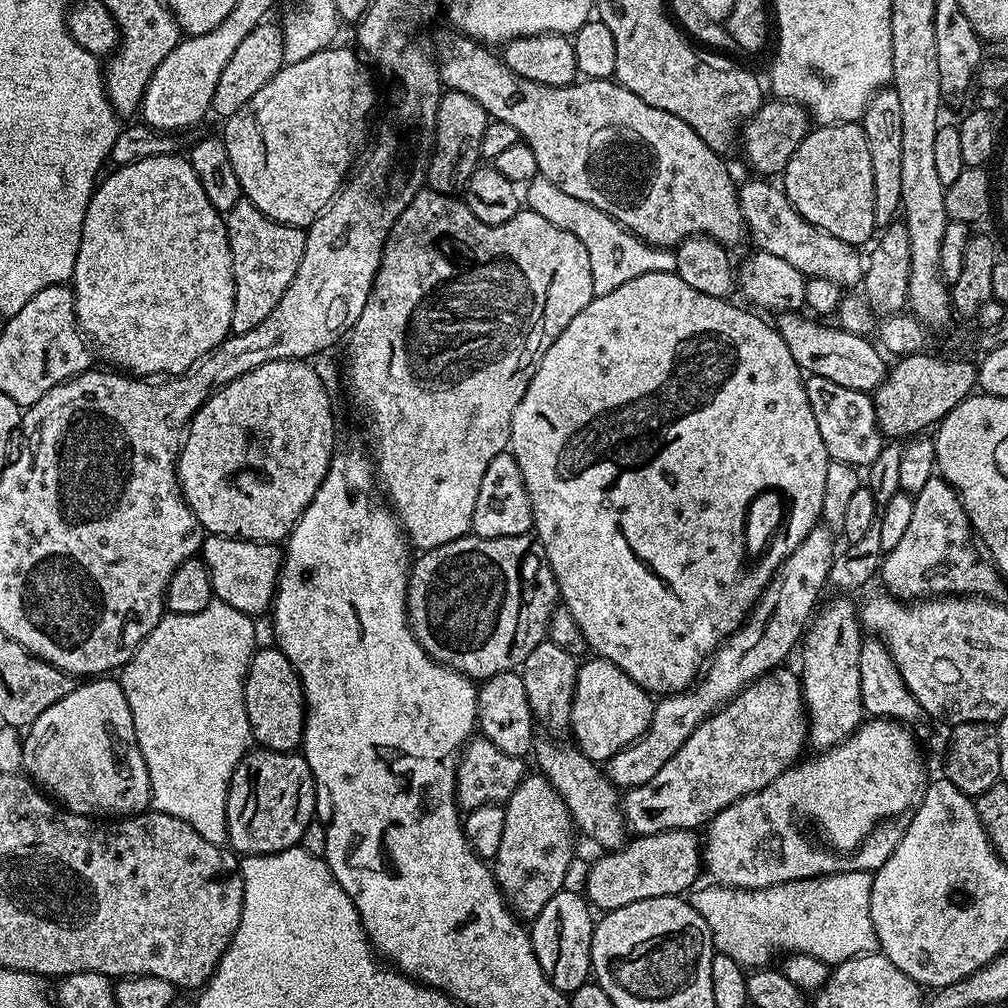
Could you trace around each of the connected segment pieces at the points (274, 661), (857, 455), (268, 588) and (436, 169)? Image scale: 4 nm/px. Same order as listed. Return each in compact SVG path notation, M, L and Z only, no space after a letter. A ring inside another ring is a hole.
M261 647L252 655L248 677L244 679L246 714L252 727L253 741L271 752L296 752L304 742L304 688L294 666L279 648Z
M808 376L804 389L806 398L810 398L810 410L814 410L822 442L826 442L829 461L862 466L874 462L886 440L876 427L872 396L867 392L846 390L846 386L838 386L838 382L830 382L830 378L821 376Z
M208 534L202 545L202 559L208 567L215 599L253 618L260 618L263 612L265 615L271 609L272 601L276 599L276 584L280 580L280 565L284 562L284 553L275 543L232 540L228 536Z
M445 91L438 102L436 119L436 144L432 148L432 158L428 161L426 184L431 191L445 194L463 193L470 182L470 174L481 167L482 134L489 122L489 114L470 98L470 94Z

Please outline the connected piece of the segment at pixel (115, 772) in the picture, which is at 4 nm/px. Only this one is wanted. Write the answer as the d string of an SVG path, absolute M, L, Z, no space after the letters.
M92 678L77 683L75 690L66 694L62 702L54 702L50 710L38 714L22 741L23 771L69 812L93 818L127 818L149 811L152 802L150 774L134 734L130 702L126 702L119 679Z

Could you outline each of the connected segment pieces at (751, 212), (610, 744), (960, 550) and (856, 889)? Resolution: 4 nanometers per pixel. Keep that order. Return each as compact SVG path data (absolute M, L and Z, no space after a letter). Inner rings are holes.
M752 178L749 184L741 183L740 209L744 219L747 235L757 245L759 251L774 254L778 258L790 262L806 278L830 278L830 282L840 285L841 289L848 290L851 284L859 285L864 277L865 257L857 245L842 242L842 238L834 238L826 230L806 222L798 210L788 201L783 187L774 185L764 178Z
M585 659L576 670L570 736L586 758L606 762L627 744L634 743L650 726L654 700L634 678L622 674L614 662L591 659Z
M934 475L920 492L915 493L912 505L914 515L910 517L902 539L882 560L887 595L905 602L953 594L999 601L1004 592L1000 585L1002 577L995 564L987 559L980 560L976 553L972 525L956 489L946 483L943 476Z
M835 872L832 876L817 876L811 880L791 880L785 884L775 884L769 888L725 888L722 884L713 883L711 885L712 888L697 887L695 891L691 893L690 903L694 910L698 910L698 914L702 914L706 926L712 931L712 943L715 951L734 958L734 962L738 962L740 967L745 970L771 965L773 961L775 961L772 959L774 959L776 955L779 957L781 954L787 954L789 952L810 954L814 958L821 960L823 964L835 966L855 956L867 956L877 951L878 945L876 943L876 935L874 934L874 922L870 918L872 877L873 873L871 872Z

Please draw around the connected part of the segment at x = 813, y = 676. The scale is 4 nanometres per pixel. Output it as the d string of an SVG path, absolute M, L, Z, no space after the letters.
M844 594L837 595L837 600L825 603L813 615L803 637L802 652L804 657L800 660L798 675L800 677L800 690L804 693L804 710L808 721L807 743L816 747L816 750L832 748L841 744L847 736L851 736L860 727L866 713L862 706L862 690L860 689L860 675L858 674L858 658L862 643L862 629L858 621L858 608L851 604L849 597Z

